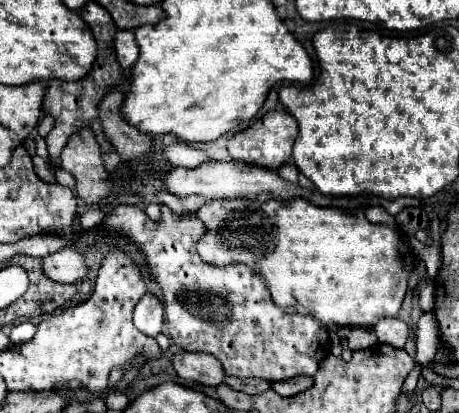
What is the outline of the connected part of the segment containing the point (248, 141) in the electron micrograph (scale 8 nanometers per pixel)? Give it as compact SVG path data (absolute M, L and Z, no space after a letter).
M275 109L275 111L265 113L261 119L257 119L253 125L249 125L245 131L235 133L227 141L227 147L235 161L245 161L245 163L267 167L267 169L275 171L283 163L291 161L291 149L297 139L297 131L299 131L299 127L297 127L297 121L293 119L293 115L287 111Z

